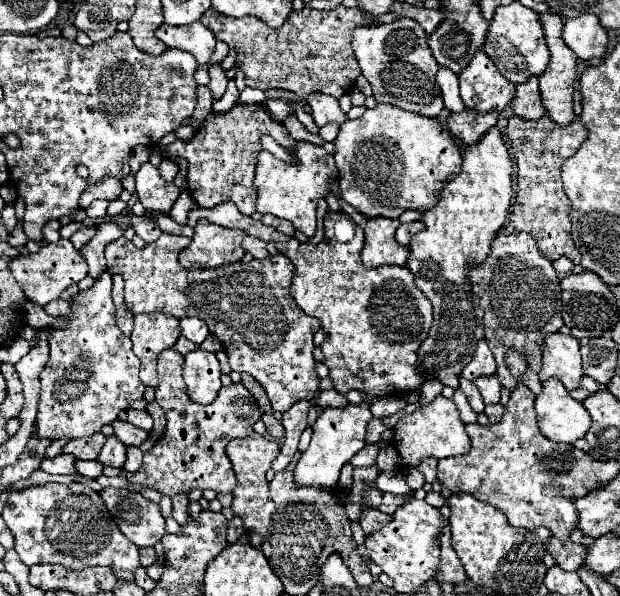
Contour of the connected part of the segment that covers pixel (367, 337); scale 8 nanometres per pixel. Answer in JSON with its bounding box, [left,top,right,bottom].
[187,201,431,397]

